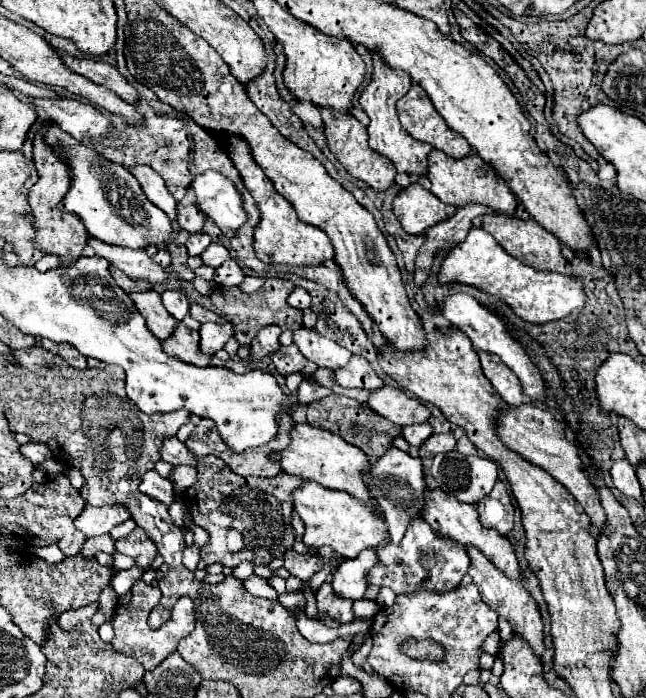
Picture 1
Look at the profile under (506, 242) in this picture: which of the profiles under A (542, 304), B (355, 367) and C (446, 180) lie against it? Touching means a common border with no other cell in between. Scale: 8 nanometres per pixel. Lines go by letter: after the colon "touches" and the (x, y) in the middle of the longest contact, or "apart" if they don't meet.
A: touches (519, 259)
B: apart
C: touches (503, 213)

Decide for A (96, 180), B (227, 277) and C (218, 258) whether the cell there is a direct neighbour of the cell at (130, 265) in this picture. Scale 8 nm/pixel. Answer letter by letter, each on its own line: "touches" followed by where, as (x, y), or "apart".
A: touches (115, 245)
B: apart
C: apart

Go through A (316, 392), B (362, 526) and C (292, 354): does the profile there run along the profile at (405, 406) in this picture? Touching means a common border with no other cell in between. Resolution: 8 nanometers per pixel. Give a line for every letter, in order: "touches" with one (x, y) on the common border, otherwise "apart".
A: apart
B: apart
C: apart

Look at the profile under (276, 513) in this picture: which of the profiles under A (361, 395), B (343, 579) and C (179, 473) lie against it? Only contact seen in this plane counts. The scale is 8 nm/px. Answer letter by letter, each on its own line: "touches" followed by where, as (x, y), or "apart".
A: apart
B: apart
C: touches (196, 481)

